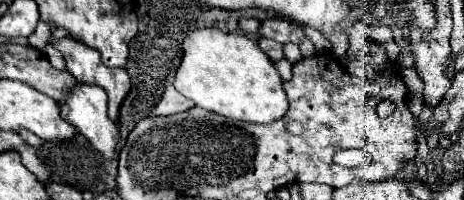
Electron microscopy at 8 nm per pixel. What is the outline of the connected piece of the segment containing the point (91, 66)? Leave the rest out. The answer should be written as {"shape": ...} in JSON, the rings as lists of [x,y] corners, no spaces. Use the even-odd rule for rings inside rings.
{"shape":[[[60,39],[52,43],[56,49],[64,53],[68,71],[76,77],[78,83],[98,85],[108,95],[108,115],[116,123],[118,121],[118,105],[126,99],[130,91],[130,77],[124,69],[110,69],[100,61],[100,53],[82,45],[74,39]]]}

